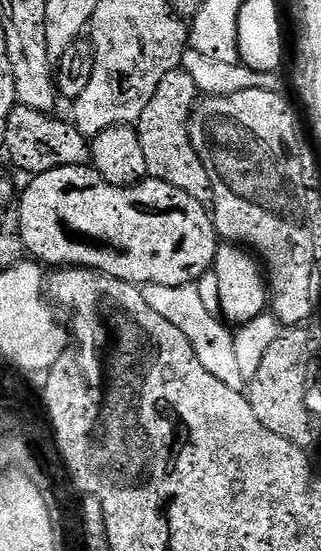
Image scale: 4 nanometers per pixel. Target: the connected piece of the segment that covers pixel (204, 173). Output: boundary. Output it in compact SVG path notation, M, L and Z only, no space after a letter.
M184 70L164 74L164 82L156 86L156 94L152 94L152 102L144 106L144 114L140 114L136 127L140 146L144 150L147 177L168 182L168 186L184 190L184 194L196 198L196 202L209 205L214 199L212 182L204 162L200 162L200 154L196 154L192 146L188 127L191 113L199 100L196 82L192 82L192 78Z

